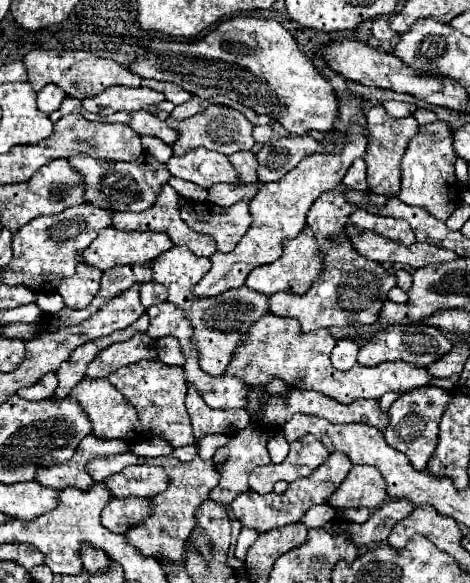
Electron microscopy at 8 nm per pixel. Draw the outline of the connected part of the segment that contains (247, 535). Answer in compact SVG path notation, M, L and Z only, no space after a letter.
M242 528L240 536L238 536L238 542L236 542L236 558L238 560L244 560L248 548L254 544L254 540L258 538L258 530L252 530L252 528Z

